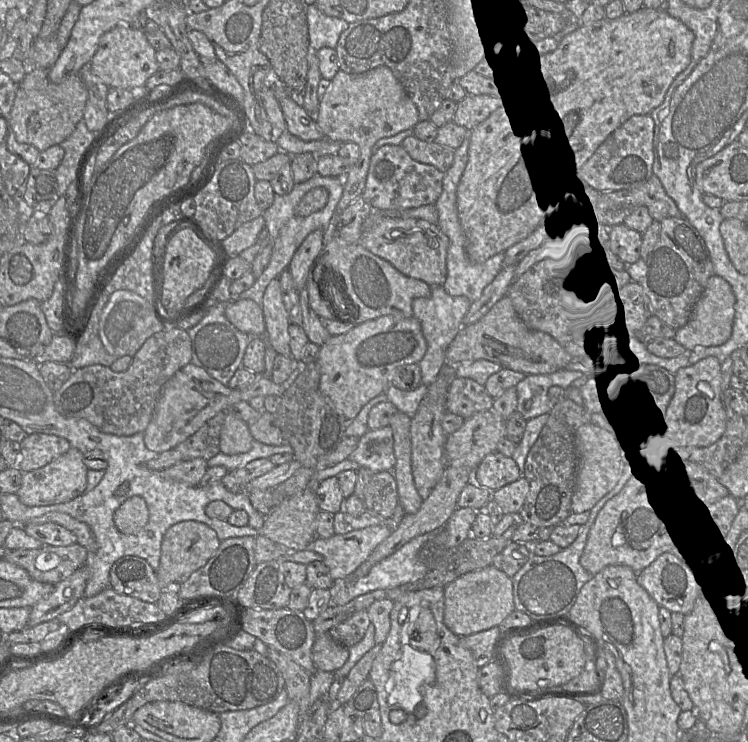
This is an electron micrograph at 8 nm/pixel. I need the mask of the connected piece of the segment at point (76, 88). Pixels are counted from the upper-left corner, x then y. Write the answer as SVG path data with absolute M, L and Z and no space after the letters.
M29 68L19 84L14 103L7 121L19 143L30 144L40 152L53 145L60 145L75 130L83 119L88 98L85 84L74 75L61 83L53 83L48 77L49 70Z

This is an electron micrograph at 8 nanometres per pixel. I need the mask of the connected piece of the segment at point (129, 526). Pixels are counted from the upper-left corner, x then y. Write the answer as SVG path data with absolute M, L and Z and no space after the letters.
M140 496L126 499L115 511L113 521L125 535L137 534L148 522L149 512L145 500Z

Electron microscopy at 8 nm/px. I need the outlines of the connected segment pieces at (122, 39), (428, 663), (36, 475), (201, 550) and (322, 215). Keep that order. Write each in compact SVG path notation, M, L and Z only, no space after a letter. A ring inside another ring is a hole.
M118 25L106 32L99 40L98 48L90 61L92 72L109 88L134 89L145 86L159 65L156 50L148 42L143 30L130 25Z
M406 643L401 647L399 657L392 666L389 706L396 706L406 714L424 709L423 697L419 691L422 684L432 684L436 679L435 662L432 654L415 649Z
M72 447L47 465L23 472L22 483L16 495L26 506L48 506L68 502L84 493L88 468L83 462L83 453Z
M182 521L171 526L164 534L161 543L161 556L156 577L162 590L180 585L192 572L203 567L220 544L214 530L197 521Z
M315 174L308 181L295 184L290 193L285 195L275 194L272 205L267 210L263 211L261 215L265 221L265 228L267 230L268 237L271 239L273 245L270 262L261 276L256 279L254 285L241 293L235 300L250 299L261 306L266 287L271 280L278 278L281 272L288 268L294 253L304 239L315 230L326 230L330 223L331 217L335 212L336 206L342 197L343 189L344 183L339 178L324 177L319 174ZM317 187L323 187L329 193L326 206L322 210L314 212L305 217L296 215L296 207L298 206L301 198L308 191Z

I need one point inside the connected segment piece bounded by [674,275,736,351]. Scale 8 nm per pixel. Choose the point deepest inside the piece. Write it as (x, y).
(711, 322)

